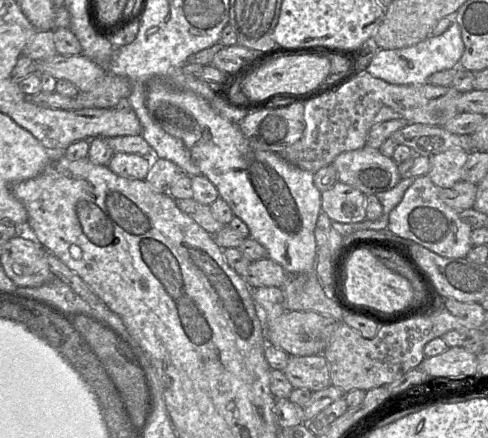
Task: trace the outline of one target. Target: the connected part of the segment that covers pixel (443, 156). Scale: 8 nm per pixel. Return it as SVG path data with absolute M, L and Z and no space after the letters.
M453 148L430 157L430 171L427 174L439 188L450 188L462 179L462 169L468 153L461 148Z

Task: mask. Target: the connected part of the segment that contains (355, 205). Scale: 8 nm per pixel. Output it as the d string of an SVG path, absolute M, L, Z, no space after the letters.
M338 181L331 189L322 192L321 211L332 221L341 223L358 223L366 219L366 195L351 185Z

